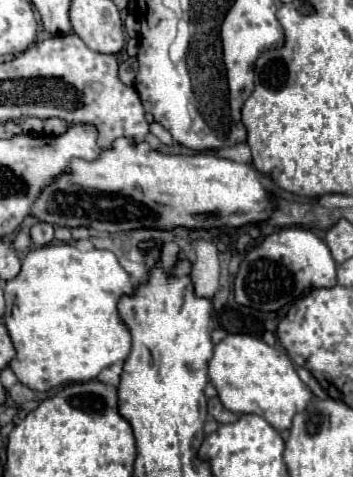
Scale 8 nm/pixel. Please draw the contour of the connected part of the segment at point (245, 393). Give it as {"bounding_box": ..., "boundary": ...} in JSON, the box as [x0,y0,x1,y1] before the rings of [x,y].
{"bounding_box":[209,335,313,431],"boundary":[[[227,335],[215,345],[213,359],[209,361],[209,379],[217,389],[217,395],[225,409],[233,413],[261,415],[277,431],[289,429],[297,413],[305,411],[313,399],[311,389],[299,379],[289,357],[251,335]]]}

